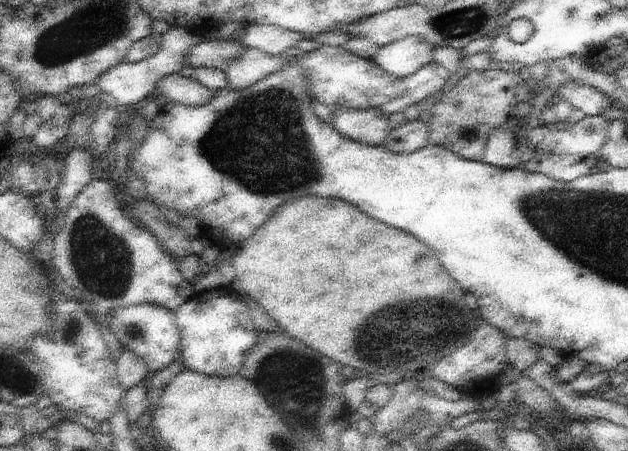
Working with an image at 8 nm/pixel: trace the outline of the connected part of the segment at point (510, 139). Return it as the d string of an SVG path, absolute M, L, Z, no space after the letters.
M496 128L488 136L483 161L498 168L512 169L520 165L520 151L515 132L506 128Z

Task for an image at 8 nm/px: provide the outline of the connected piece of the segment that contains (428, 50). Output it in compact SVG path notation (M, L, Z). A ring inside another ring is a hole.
M416 35L406 36L382 46L372 62L396 78L408 78L434 60L434 46Z

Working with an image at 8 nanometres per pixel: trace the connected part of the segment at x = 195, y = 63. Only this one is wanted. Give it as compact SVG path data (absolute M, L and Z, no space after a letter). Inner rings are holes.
M235 36L235 41L233 38L227 40L204 39L190 50L186 64L194 69L214 67L226 70L234 58L243 60L247 53L249 53L249 48L242 42L238 42L238 36Z

